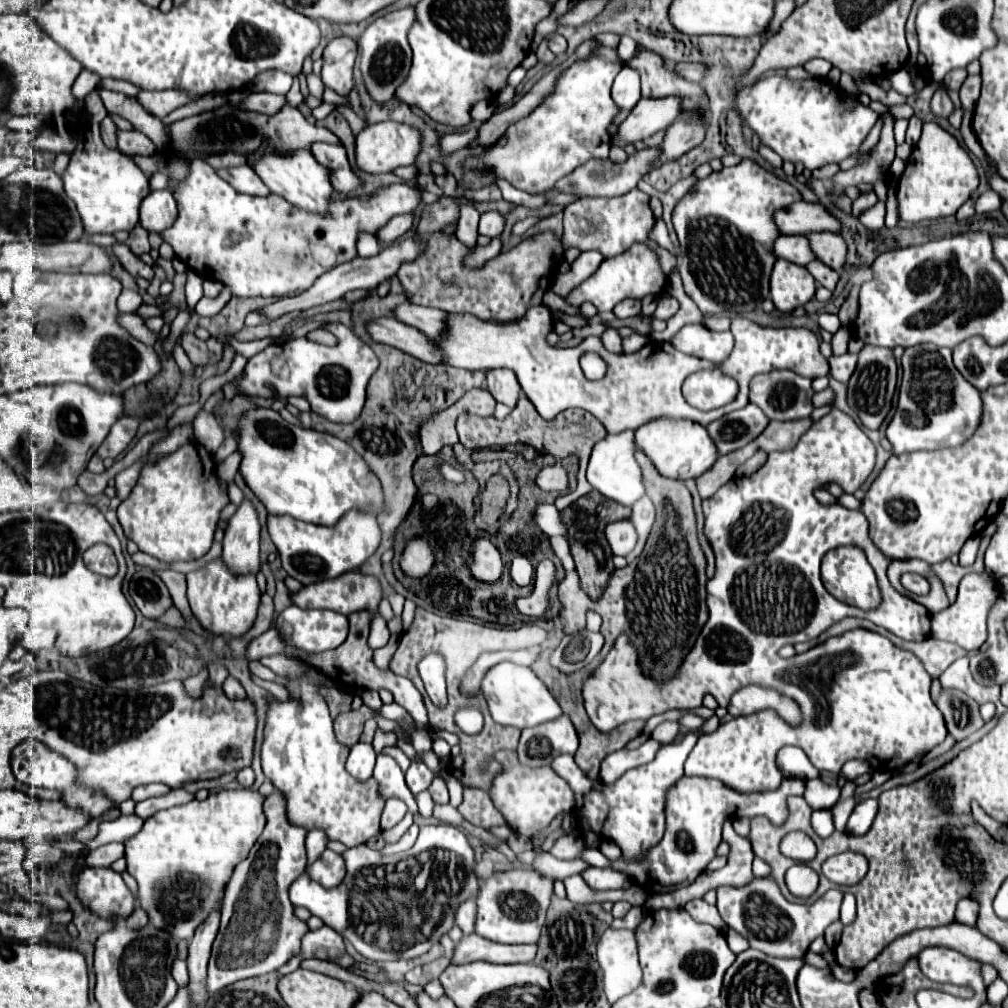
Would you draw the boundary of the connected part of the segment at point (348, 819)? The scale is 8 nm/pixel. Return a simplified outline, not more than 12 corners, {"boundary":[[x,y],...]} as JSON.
{"boundary":[[307,668],[269,704],[261,764],[287,818],[345,846],[381,830]]}

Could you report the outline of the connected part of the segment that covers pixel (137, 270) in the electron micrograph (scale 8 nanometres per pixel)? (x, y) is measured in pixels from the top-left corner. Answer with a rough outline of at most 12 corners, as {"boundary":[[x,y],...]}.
{"boundary":[[117,242],[113,254],[133,278],[153,278],[153,268],[141,262],[125,244]]}

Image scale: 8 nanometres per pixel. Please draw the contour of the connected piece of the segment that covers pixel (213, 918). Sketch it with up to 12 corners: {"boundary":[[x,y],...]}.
{"boundary":[[213,912],[189,946],[189,994],[207,1002],[205,974],[211,944],[219,930]]}

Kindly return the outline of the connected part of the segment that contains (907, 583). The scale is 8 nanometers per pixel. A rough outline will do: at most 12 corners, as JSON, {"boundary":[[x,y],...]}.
{"boundary":[[904,574],[903,586],[914,594],[924,595],[930,590],[923,576]]}

